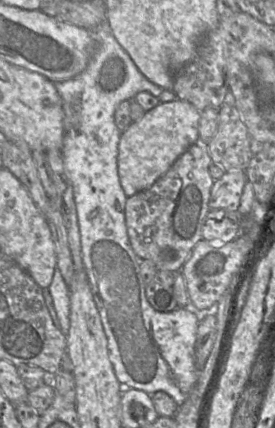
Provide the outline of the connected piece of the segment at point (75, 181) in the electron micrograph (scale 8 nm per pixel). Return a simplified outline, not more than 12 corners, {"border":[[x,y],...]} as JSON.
{"border":[[107,18],[55,83],[84,270],[124,388],[181,405],[199,319],[146,298],[118,175],[122,101],[163,89]]}

